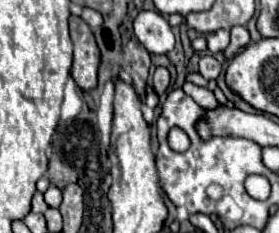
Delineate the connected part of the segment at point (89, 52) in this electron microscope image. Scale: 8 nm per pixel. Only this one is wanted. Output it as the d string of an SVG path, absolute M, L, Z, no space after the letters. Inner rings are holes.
M69 17L69 29L71 29L71 41L73 41L73 65L71 65L71 77L75 83L89 91L97 85L97 67L99 67L99 49L93 39L93 33L89 25L77 17Z

